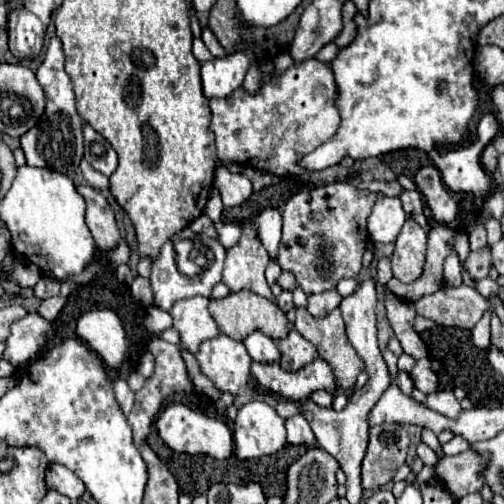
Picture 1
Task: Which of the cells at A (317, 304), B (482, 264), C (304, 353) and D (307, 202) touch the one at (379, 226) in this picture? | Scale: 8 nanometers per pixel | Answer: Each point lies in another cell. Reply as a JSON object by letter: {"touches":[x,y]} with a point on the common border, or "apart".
{"A":"apart","B":"apart","C":"apart","D":{"touches":[367,219]}}

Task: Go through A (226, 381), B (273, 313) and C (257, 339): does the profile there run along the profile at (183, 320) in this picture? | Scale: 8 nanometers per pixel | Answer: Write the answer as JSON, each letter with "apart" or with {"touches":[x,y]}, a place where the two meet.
{"A":{"touches":[206,340]},"B":{"touches":[212,317]},"C":"apart"}

